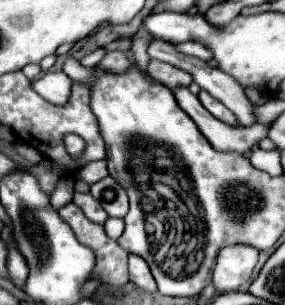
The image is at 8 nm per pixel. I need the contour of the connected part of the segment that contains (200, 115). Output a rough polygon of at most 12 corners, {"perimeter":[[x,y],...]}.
{"perimeter":[[186,87],[174,89],[178,105],[218,151],[248,151],[268,125],[230,127],[214,119]]}

